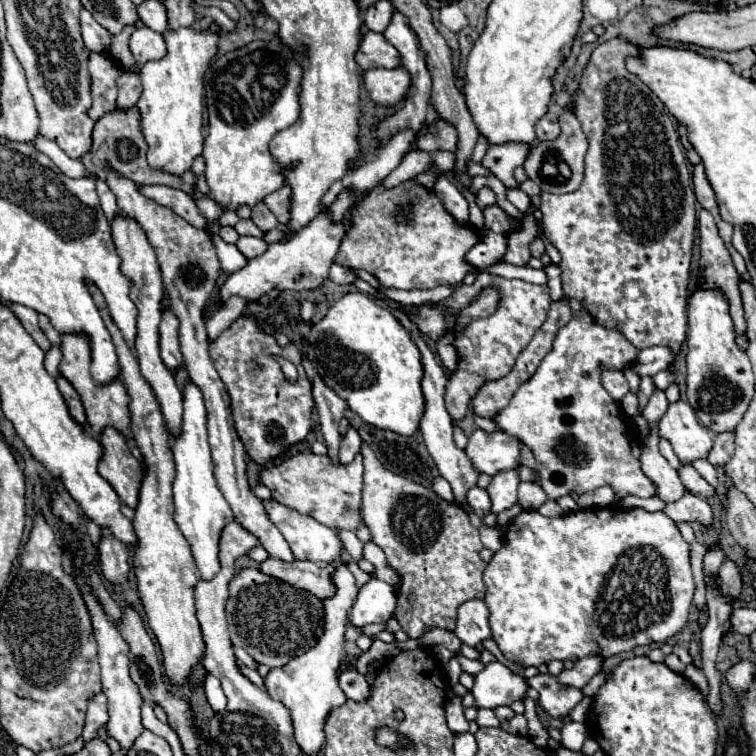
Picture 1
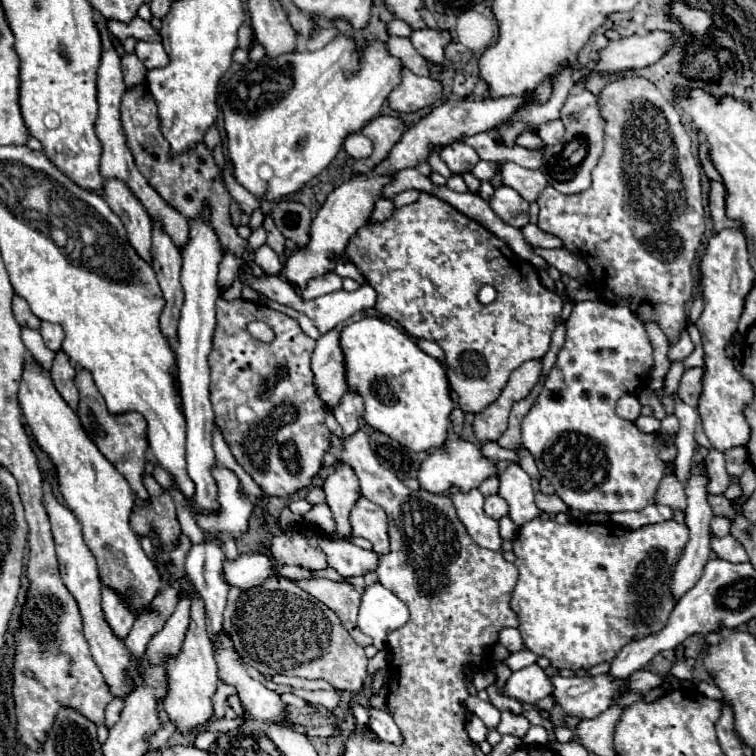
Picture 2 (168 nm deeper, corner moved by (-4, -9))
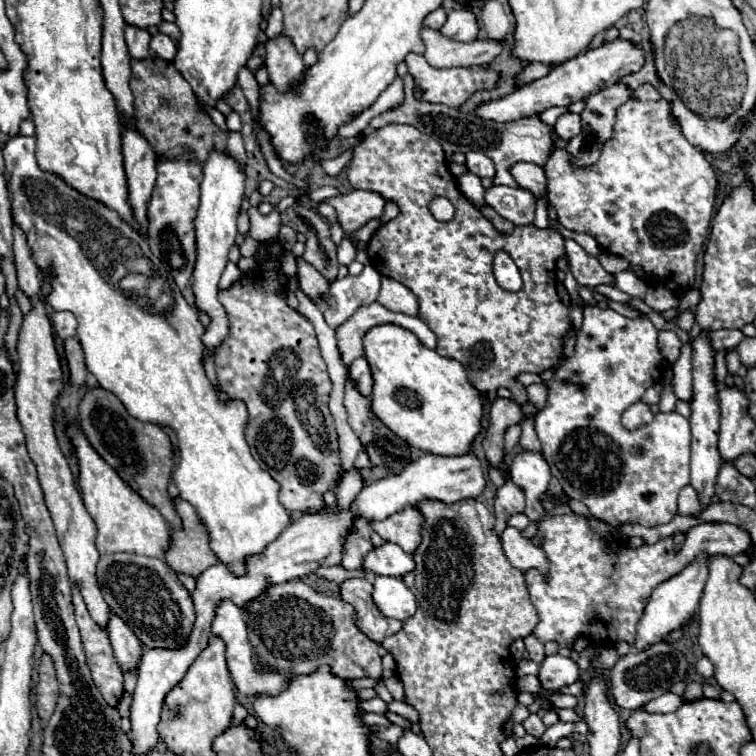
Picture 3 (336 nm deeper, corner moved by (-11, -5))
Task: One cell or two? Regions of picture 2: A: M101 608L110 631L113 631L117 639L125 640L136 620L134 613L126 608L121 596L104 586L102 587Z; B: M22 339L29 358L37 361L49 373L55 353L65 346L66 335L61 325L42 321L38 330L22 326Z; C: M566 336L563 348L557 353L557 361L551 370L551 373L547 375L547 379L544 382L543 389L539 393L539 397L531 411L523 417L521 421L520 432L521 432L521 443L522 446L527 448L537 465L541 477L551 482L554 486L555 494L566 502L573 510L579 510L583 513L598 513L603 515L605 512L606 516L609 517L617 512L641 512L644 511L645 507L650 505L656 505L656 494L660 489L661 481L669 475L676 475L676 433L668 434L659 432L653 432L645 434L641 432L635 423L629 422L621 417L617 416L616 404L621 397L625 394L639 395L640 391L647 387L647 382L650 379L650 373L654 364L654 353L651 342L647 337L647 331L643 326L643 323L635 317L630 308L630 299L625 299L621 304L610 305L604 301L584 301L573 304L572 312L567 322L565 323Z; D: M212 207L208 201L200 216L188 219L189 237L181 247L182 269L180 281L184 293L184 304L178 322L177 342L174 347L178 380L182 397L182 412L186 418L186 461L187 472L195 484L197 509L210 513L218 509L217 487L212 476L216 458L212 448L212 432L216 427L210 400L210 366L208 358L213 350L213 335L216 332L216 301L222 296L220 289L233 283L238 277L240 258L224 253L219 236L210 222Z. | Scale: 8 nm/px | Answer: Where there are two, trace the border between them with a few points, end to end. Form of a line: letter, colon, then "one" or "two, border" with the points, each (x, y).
A: one
B: two, border (38, 330), (43, 343), (54, 353)
C: one
D: two, border (224, 253), (217, 273), (217, 285), (220, 288)

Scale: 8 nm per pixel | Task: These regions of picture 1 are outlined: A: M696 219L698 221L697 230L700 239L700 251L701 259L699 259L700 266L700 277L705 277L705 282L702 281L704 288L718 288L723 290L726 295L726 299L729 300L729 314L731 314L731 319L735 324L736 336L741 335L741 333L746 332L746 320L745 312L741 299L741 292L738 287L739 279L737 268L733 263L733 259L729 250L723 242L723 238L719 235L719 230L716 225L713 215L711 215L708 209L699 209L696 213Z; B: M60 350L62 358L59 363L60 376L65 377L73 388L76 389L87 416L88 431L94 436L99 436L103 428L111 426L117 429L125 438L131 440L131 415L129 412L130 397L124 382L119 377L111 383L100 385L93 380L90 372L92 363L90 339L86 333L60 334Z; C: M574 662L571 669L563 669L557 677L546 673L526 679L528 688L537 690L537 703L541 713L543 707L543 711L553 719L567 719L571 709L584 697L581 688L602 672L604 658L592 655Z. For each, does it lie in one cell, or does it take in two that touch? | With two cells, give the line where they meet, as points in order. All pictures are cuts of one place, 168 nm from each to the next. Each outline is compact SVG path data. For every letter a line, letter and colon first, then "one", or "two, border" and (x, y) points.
A: one
B: one
C: two, border (556, 677), (556, 680), (563, 686), (574, 686), (580, 689)

